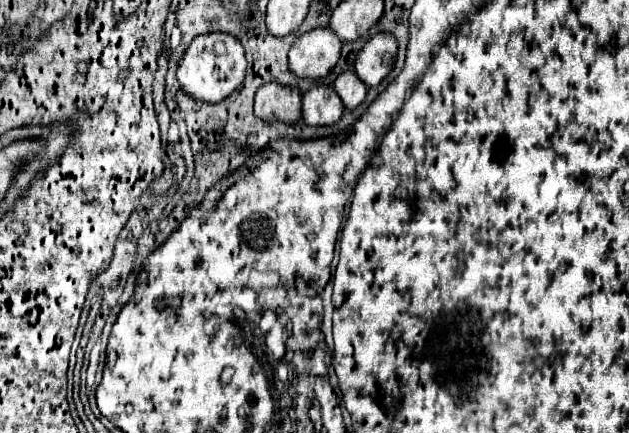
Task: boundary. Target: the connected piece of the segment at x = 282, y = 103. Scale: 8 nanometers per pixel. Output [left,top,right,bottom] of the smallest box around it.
[255,83,301,125]

